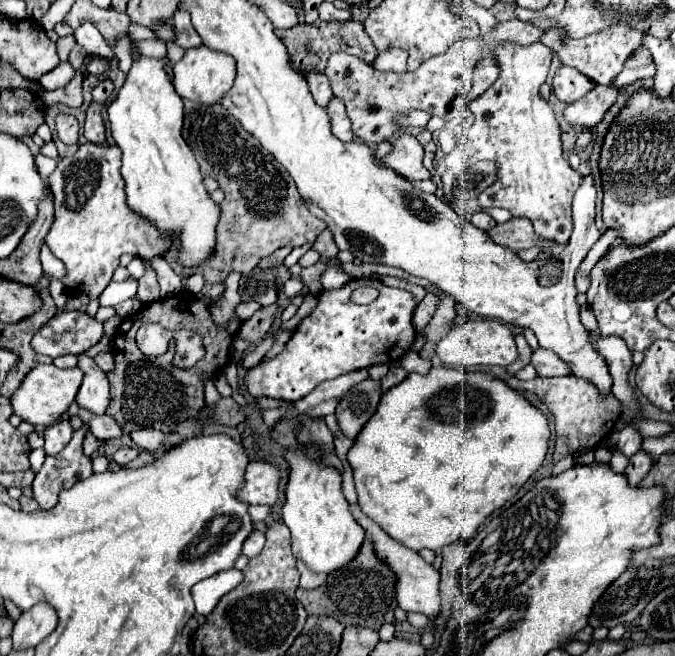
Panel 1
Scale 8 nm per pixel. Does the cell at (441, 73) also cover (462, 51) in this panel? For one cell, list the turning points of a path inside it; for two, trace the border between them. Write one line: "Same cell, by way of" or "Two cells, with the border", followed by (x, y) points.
Same cell, by way of (456, 67)

